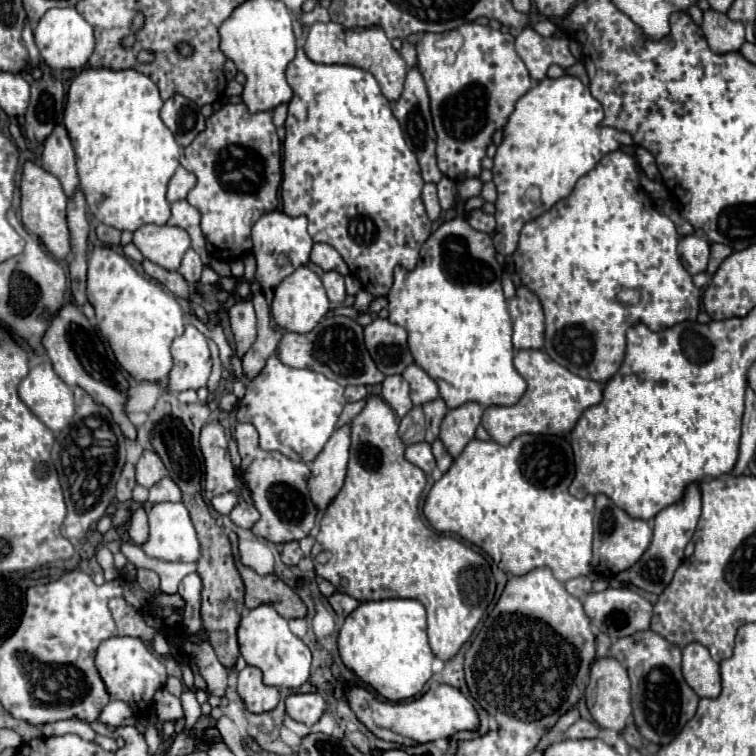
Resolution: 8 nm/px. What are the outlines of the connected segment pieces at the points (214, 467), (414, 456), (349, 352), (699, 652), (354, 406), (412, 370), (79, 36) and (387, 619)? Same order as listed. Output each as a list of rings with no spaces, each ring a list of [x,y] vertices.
[[[212,423],[202,427],[200,449],[206,465],[206,497],[212,499],[216,495],[228,493],[236,489],[236,471],[230,461],[228,443],[222,425]]]
[[[426,441],[408,445],[404,457],[406,457],[410,463],[414,463],[416,467],[420,467],[424,473],[430,473],[430,471],[434,469],[434,465],[436,465],[436,461],[434,461],[434,457],[432,457],[432,451],[430,451],[430,445],[428,445]]]
[[[326,317],[316,325],[310,333],[282,333],[282,339],[278,341],[278,359],[296,369],[310,369],[316,373],[326,375],[328,379],[340,383],[342,387],[346,385],[374,385],[382,383],[384,375],[376,369],[374,361],[370,359],[364,339],[362,339],[362,327],[350,319],[350,317]]]
[[[692,643],[682,649],[682,673],[698,697],[716,699],[720,695],[720,667],[704,645]]]
[[[370,393],[364,397],[364,399],[360,399],[360,401],[354,401],[354,403],[348,403],[346,407],[344,407],[344,413],[340,415],[340,423],[338,423],[338,427],[340,425],[344,425],[344,423],[348,423],[350,419],[354,419],[360,411],[362,411],[362,407],[366,405],[366,401],[368,401],[368,397],[370,397]]]
[[[410,365],[402,377],[408,381],[410,385],[410,399],[414,405],[422,405],[428,401],[434,401],[438,397],[438,385],[432,377],[428,377],[428,373],[424,373],[418,365]]]
[[[74,7],[50,9],[48,13],[44,13],[44,17],[38,21],[34,29],[34,39],[44,63],[50,69],[82,69],[94,53],[96,45],[94,29],[84,21],[84,17]]]
[[[384,599],[360,603],[338,635],[342,663],[388,701],[416,697],[432,677],[434,655],[426,637],[426,611],[416,599]]]

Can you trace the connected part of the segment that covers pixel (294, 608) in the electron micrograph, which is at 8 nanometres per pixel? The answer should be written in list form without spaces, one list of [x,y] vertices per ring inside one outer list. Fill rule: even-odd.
[[[238,565],[238,571],[246,585],[246,607],[254,609],[262,603],[270,603],[284,619],[306,617],[308,609],[302,599],[276,575],[258,575],[250,567]]]

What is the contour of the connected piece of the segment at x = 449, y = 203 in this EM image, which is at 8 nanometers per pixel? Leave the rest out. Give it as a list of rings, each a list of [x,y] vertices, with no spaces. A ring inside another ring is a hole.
[[[442,177],[438,187],[438,199],[440,199],[440,207],[442,211],[448,211],[454,207],[454,189],[452,189],[452,181],[448,177]]]

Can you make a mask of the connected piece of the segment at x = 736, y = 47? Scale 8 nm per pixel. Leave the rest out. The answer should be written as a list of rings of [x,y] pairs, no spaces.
[[[708,9],[702,21],[704,37],[714,53],[734,53],[740,51],[744,43],[744,25],[738,21],[730,21],[724,13],[716,13]]]

